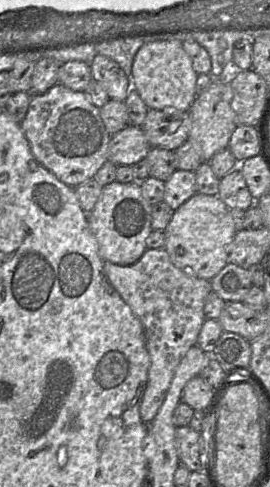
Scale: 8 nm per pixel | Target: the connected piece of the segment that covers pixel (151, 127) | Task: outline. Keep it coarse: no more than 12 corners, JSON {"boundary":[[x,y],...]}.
{"boundary":[[149,109],[151,147],[174,151],[189,138],[190,113]]}

